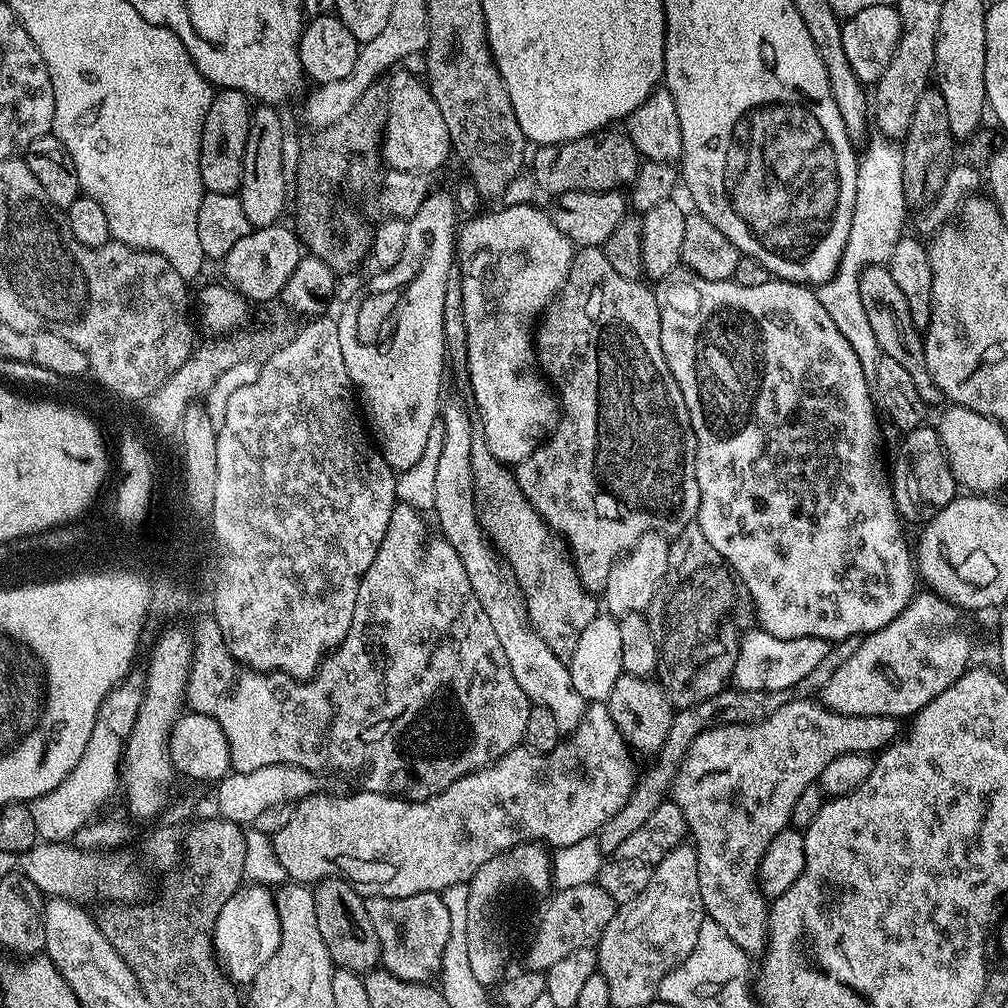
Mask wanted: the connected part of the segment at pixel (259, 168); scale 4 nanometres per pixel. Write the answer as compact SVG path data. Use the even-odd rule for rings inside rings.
M257 103L252 109L250 134L246 134L246 154L242 182L238 193L242 210L253 228L265 228L277 223L284 212L284 199L290 196L290 184L284 181L284 124L275 107Z

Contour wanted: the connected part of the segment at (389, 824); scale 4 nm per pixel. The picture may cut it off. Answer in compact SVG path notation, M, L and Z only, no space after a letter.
M592 702L585 707L576 729L567 733L561 739L560 744L554 746L554 750L543 753L534 752L527 746L515 748L502 758L495 760L493 764L487 764L482 770L458 778L458 782L446 786L446 790L442 790L442 794L431 796L425 800L401 800L399 796L390 796L387 792L369 792L367 790L352 792L349 796L310 795L293 807L290 822L286 822L286 826L282 826L282 830L271 833L272 852L276 855L281 870L288 875L287 879L305 886L315 886L327 876L340 876L343 880L349 880L351 884L355 884L357 892L365 898L369 896L406 898L410 894L422 894L423 892L442 893L444 889L455 884L467 885L472 875L484 862L490 862L496 856L511 852L513 848L521 844L539 842L549 849L557 850L571 846L587 836L596 836L603 824L608 819L614 818L619 811L622 811L627 804L627 800L631 798L632 791L638 781L638 771L636 772L635 766L632 765L632 759L634 759L633 753L630 751L627 742L622 738L618 726L614 726L614 722L610 718L607 703Z

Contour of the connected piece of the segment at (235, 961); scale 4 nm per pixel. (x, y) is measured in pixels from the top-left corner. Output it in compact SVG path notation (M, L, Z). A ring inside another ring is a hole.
M260 884L241 887L222 906L218 922L212 931L214 955L224 973L233 985L251 985L252 980L270 962L280 945L280 919L276 909L276 897Z

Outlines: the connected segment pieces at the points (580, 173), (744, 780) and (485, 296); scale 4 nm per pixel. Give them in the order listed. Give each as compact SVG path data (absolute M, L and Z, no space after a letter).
M620 130L595 132L592 136L583 136L561 144L539 145L535 149L536 153L533 151L530 156L530 175L536 181L537 189L541 193L549 192L549 197L555 198L567 192L614 192L631 185L640 172L642 157L634 142L630 142L630 138L623 131L616 131Z
M791 698L786 703L780 704L778 710L774 710L764 720L756 723L720 722L715 726L709 726L704 732L698 734L694 738L693 744L689 746L689 750L685 754L684 761L681 763L676 780L673 782L670 791L671 803L676 804L678 810L682 810L684 820L688 823L688 832L690 833L691 841L694 843L696 857L698 858L698 890L702 894L702 906L704 907L707 919L718 922L718 926L722 926L722 930L726 930L726 934L730 934L730 938L734 938L734 942L738 944L741 950L747 952L749 957L752 958L759 957L768 946L768 915L770 904L764 893L760 890L758 879L760 875L760 863L766 854L766 846L770 846L770 842L774 842L774 838L783 828L789 827L792 819L792 811L794 810L794 802L798 802L798 798L802 795L802 790L806 790L806 786L819 781L822 770L826 770L826 766L830 766L830 762L834 762L834 758L838 758L842 754L854 754L855 752L879 754L893 740L897 739L898 736L898 731L896 732L896 724L898 724L897 717L847 716L846 714L832 712L823 703L817 702L815 704L815 699L800 699L804 700Z
M535 203L519 204L518 206L500 206L497 212L486 213L487 211L485 211L483 214L473 215L471 218L465 219L468 220L465 224L463 221L459 225L456 238L458 267L460 269L460 277L462 278L462 310L466 310L466 346L468 347L466 350L466 358L468 359L468 378L466 384L467 387L472 387L472 400L476 403L477 410L480 411L478 424L479 427L480 424L484 427L482 438L486 442L490 454L494 454L494 458L498 458L503 464L509 466L515 466L526 458L530 458L530 454L534 454L534 450L540 447L551 433L555 432L562 415L560 401L555 391L550 387L547 379L542 378L540 365L536 363L534 321L555 300L556 295L564 289L564 283L567 282L568 275L570 274L574 246L570 242L570 238L566 238L566 234L562 234L562 230L558 230L558 226L554 226L551 215L545 209L543 212L542 209L536 207Z

